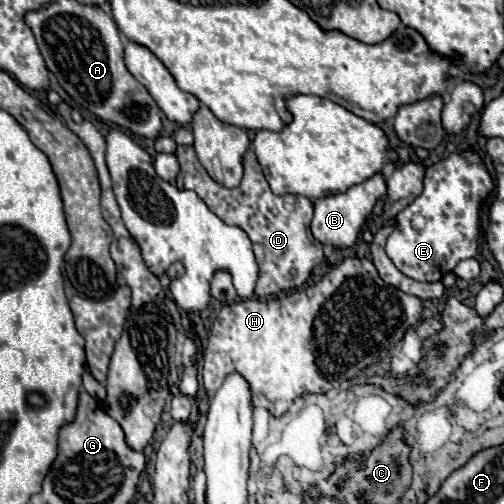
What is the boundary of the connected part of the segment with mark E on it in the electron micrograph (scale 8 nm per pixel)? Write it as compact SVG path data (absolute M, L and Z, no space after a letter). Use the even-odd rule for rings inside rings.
M466 148L464 152L452 152L448 158L432 164L426 170L424 192L396 214L398 228L388 236L386 254L396 268L424 282L442 280L460 260L474 258L480 236L480 210L494 190L494 180L482 162L482 158ZM422 214L426 226L422 230L412 228L412 216Z

